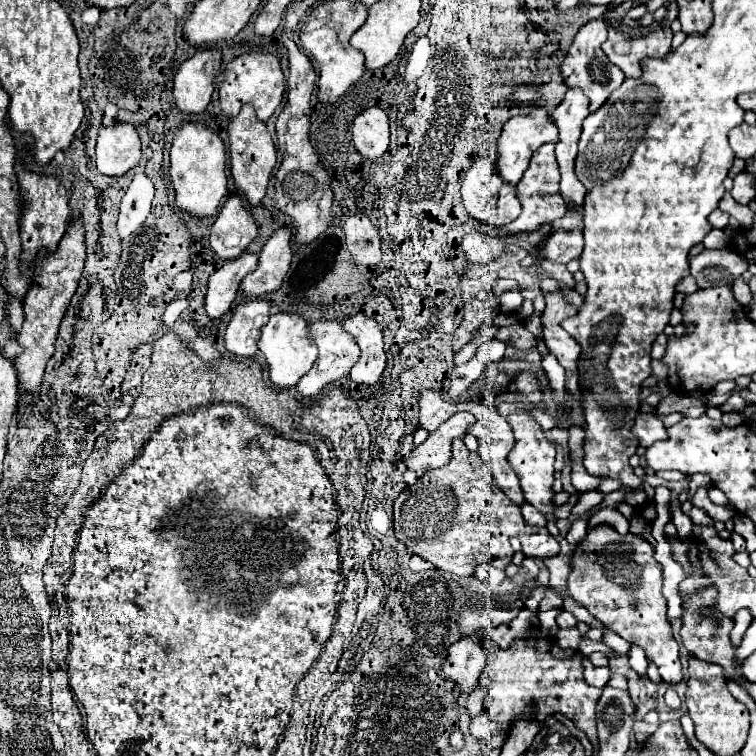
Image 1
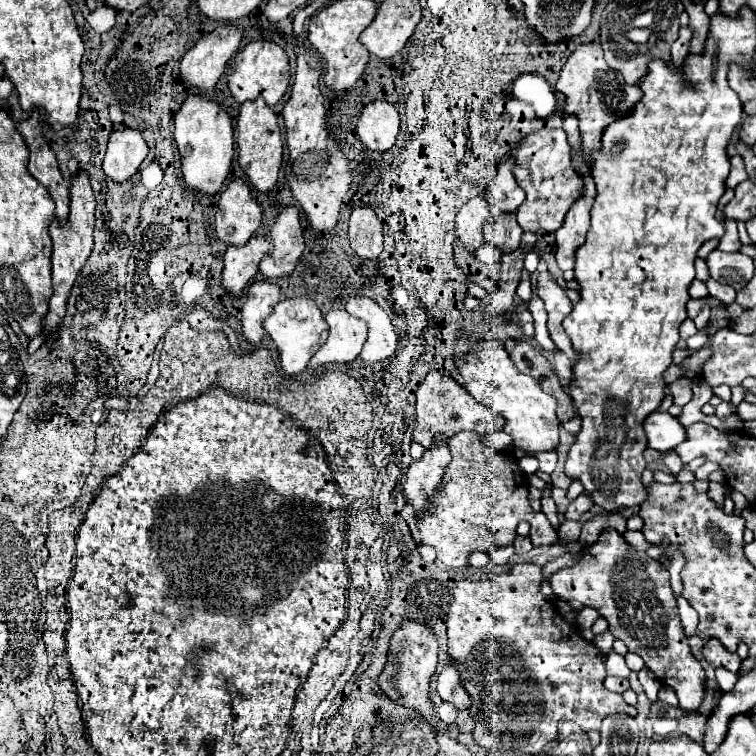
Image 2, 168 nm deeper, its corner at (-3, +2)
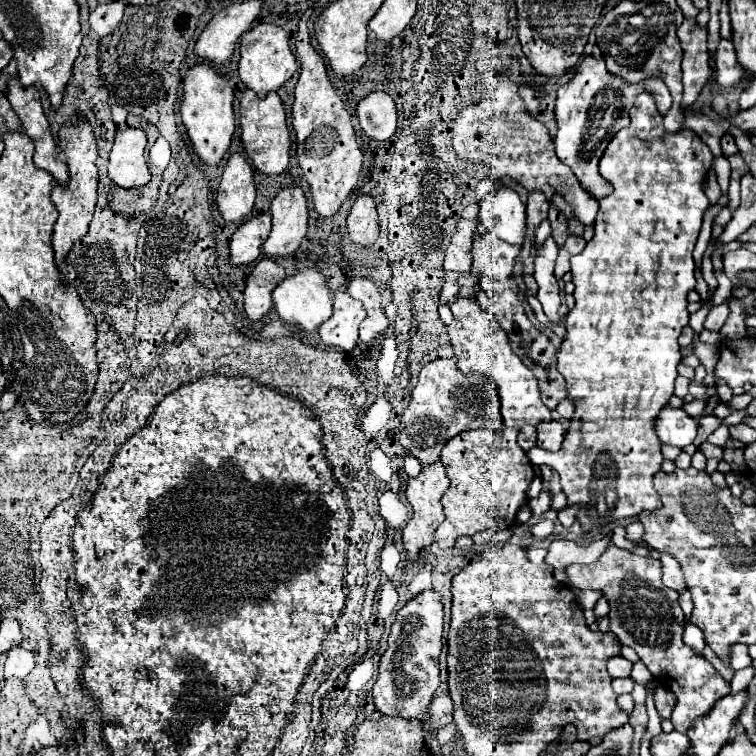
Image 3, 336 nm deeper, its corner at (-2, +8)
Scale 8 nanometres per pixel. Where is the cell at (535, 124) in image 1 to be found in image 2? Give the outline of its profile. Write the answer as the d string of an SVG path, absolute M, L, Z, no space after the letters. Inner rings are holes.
M509 155L505 161L499 163L499 171L487 189L487 197L499 213L517 211L517 207L525 199L525 191L519 187L513 169L515 169L515 159L513 155Z

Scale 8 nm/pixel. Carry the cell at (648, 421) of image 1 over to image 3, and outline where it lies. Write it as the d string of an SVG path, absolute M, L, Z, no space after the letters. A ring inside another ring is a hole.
M662 409L656 419L656 433L662 443L670 443L676 447L686 447L696 439L698 423L684 409Z

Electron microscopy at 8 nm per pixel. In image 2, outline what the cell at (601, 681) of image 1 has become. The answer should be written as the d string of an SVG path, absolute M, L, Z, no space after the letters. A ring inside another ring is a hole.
M605 677L605 687L607 687L609 691L623 693L623 691L629 687L629 681L627 681L627 679L617 679L617 677Z

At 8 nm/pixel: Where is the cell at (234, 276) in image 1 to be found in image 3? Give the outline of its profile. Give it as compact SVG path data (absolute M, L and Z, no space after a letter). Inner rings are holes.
M260 211L248 221L244 221L230 241L230 261L232 265L248 265L258 259L260 247L270 233L270 213Z

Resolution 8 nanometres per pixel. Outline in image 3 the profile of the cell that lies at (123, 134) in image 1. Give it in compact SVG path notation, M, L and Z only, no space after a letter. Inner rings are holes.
M126 127L116 133L114 147L108 157L108 177L124 189L146 185L152 175L144 159L146 133L142 129Z

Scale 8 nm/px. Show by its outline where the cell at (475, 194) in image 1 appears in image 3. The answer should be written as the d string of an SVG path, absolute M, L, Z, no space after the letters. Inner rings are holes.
M460 219L458 221L458 231L454 233L450 247L446 249L446 259L444 259L444 271L450 273L468 273L472 267L472 241L474 241L474 231L480 227L478 219Z

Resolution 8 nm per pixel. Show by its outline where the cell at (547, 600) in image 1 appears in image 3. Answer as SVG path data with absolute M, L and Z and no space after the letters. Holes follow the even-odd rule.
M610 547L590 565L570 565L566 569L568 583L574 589L600 589L610 601L610 631L622 645L632 647L654 679L666 685L676 695L672 725L686 733L696 717L706 715L712 705L730 693L730 683L700 655L696 655L684 641L684 613L678 605L678 593L664 587L660 561L654 557L640 557L626 549Z

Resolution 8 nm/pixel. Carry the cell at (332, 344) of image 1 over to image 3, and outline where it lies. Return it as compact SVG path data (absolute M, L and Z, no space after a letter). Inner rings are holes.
M348 293L334 295L334 313L318 328L320 339L342 351L350 351L358 341L358 325L366 317L360 301L352 301Z

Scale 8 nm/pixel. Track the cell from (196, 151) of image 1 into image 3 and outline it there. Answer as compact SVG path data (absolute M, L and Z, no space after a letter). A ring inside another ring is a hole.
M198 63L188 71L184 79L184 97L180 105L180 115L184 127L188 129L188 137L192 141L194 151L202 161L206 159L208 165L218 165L230 147L232 133L236 129L232 101L234 101L234 91L228 79L222 77L210 63Z

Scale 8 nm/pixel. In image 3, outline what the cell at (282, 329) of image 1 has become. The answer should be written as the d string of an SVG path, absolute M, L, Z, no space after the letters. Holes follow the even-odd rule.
M304 269L304 271L298 271L298 273L286 277L274 289L272 297L274 297L274 305L276 305L280 319L286 323L292 323L292 325L300 325L306 331L316 329L320 323L324 323L332 317L332 291L326 285L324 275L320 275L320 271L316 271L316 269Z

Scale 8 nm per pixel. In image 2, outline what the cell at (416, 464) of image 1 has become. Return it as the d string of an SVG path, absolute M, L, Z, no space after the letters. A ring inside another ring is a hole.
M437 435L437 439L433 439L433 447L427 449L421 459L409 465L403 495L405 501L413 505L415 515L427 509L427 499L437 489L449 461L451 461L449 447L443 441L443 435Z

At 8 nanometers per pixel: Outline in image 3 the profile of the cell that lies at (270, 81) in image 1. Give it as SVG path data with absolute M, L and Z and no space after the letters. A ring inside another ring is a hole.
M258 23L254 29L242 35L238 75L248 89L256 91L256 95L266 97L270 91L280 89L294 73L296 73L296 57L288 45L288 35L282 27L272 23Z

